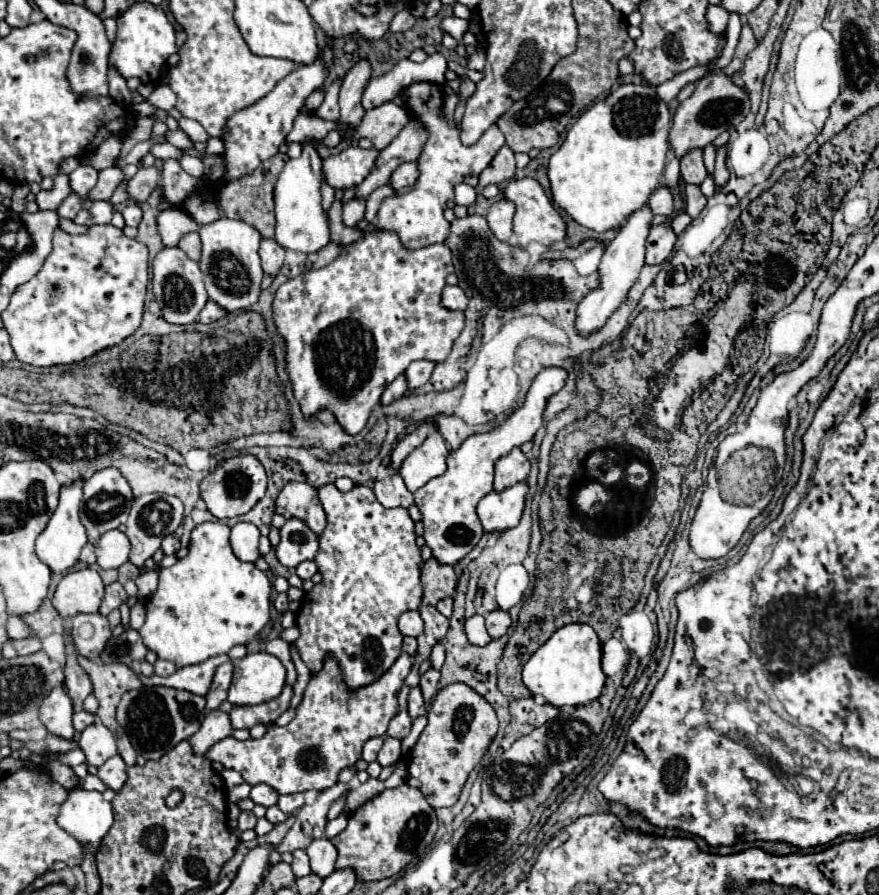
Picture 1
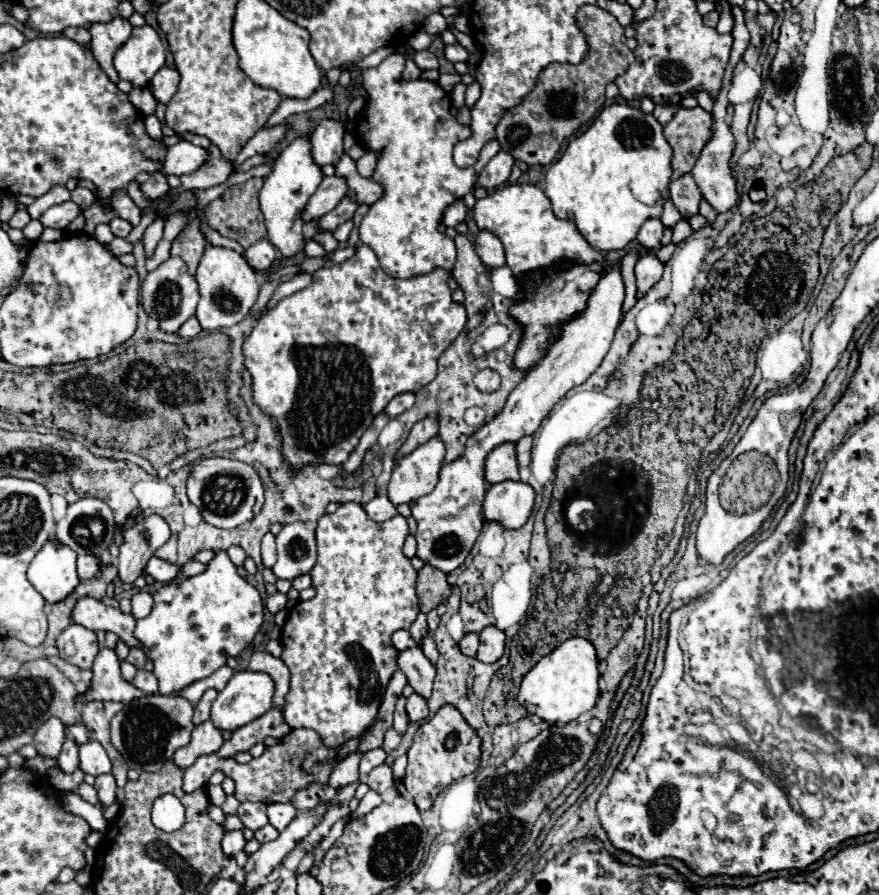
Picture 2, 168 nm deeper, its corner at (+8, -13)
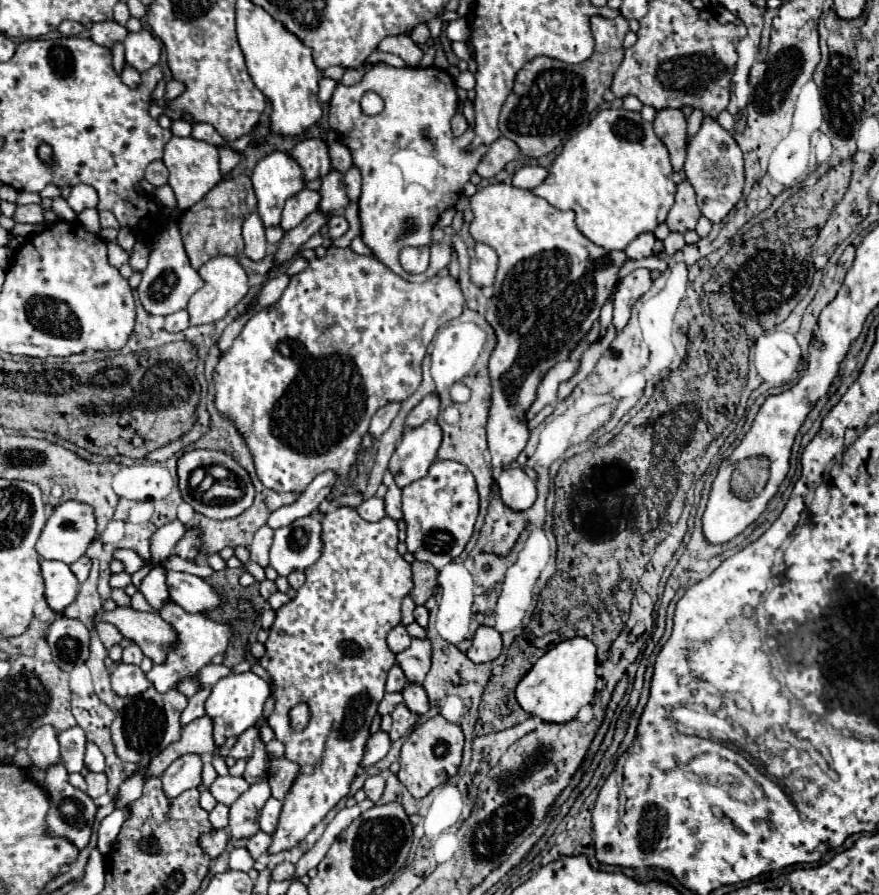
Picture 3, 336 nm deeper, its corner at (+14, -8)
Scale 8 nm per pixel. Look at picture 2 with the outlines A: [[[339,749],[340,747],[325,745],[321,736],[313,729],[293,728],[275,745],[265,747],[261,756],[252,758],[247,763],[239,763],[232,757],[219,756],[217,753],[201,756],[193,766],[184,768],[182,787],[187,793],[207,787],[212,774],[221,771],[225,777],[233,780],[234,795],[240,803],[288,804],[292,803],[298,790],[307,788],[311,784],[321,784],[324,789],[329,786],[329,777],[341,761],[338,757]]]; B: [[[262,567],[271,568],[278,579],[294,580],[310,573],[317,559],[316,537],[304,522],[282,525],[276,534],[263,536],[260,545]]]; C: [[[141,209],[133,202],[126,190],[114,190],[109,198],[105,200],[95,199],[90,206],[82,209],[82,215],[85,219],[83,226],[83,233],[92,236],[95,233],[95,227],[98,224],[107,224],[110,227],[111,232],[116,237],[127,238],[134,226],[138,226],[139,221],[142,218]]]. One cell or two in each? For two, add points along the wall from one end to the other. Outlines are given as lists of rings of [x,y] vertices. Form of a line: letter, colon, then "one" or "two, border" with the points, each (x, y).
A: one
B: two, border (276, 535), (276, 560), (272, 568)
C: two, border (108, 225), (117, 216), (126, 219), (133, 226)

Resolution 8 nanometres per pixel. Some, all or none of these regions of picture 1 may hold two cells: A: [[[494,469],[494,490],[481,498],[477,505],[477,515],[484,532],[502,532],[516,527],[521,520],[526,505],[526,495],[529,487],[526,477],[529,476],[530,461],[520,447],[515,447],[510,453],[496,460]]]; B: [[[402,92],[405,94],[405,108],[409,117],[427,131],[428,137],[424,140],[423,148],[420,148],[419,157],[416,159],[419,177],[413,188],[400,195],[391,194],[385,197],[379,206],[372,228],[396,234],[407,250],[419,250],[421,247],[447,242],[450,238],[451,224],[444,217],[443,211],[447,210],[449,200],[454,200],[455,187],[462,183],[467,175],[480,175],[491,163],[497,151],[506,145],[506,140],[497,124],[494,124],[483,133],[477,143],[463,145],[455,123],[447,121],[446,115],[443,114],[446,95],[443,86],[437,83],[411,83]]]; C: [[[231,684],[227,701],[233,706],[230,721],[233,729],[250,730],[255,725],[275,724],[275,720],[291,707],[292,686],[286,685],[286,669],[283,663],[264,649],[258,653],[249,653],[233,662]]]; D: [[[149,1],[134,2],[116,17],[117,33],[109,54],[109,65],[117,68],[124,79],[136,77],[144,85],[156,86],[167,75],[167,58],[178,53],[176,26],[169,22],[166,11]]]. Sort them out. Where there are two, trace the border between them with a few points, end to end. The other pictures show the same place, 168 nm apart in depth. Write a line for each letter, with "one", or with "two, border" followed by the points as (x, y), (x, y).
A: two, border (524, 480), (512, 483), (501, 490), (494, 490)
B: one
C: two, border (285, 684), (278, 695), (270, 700), (258, 704), (233, 707)
D: one

